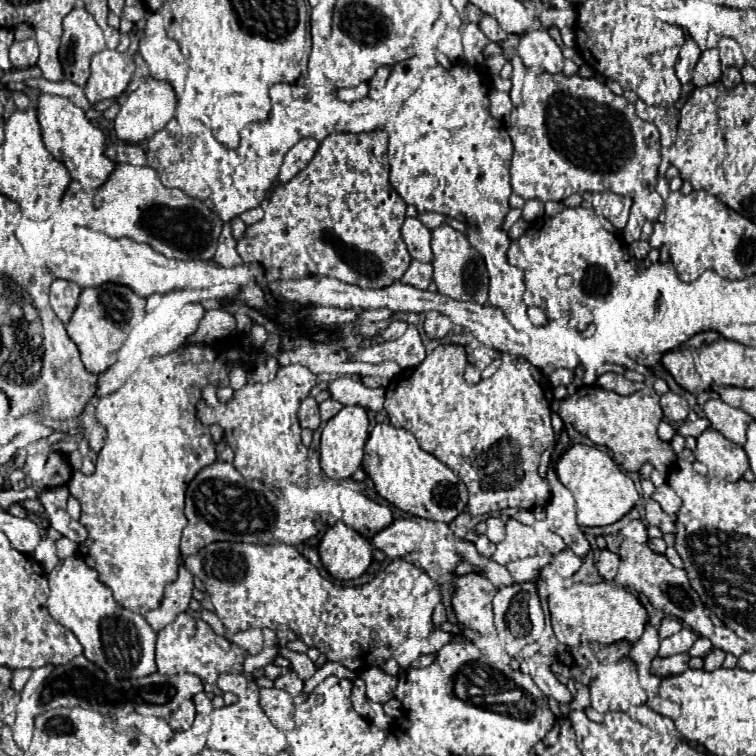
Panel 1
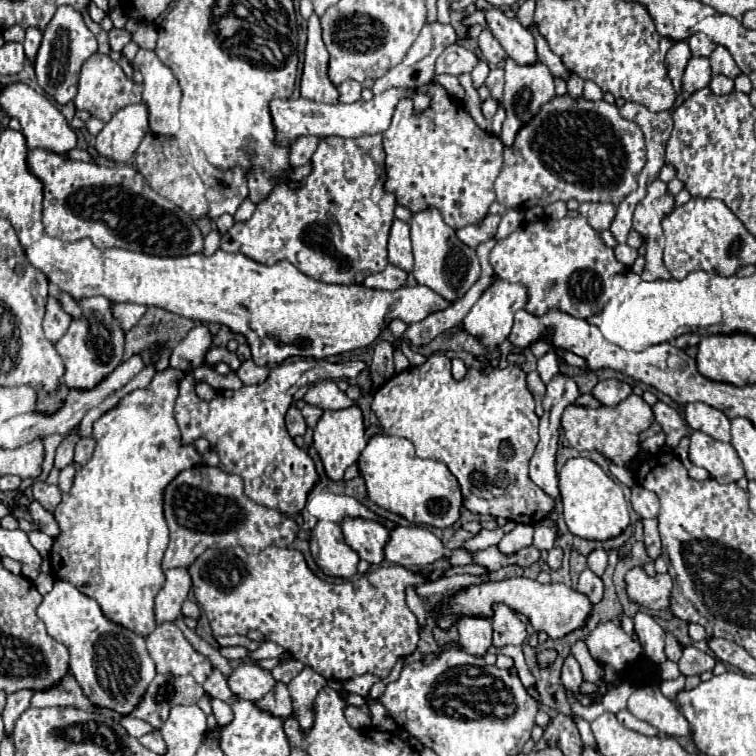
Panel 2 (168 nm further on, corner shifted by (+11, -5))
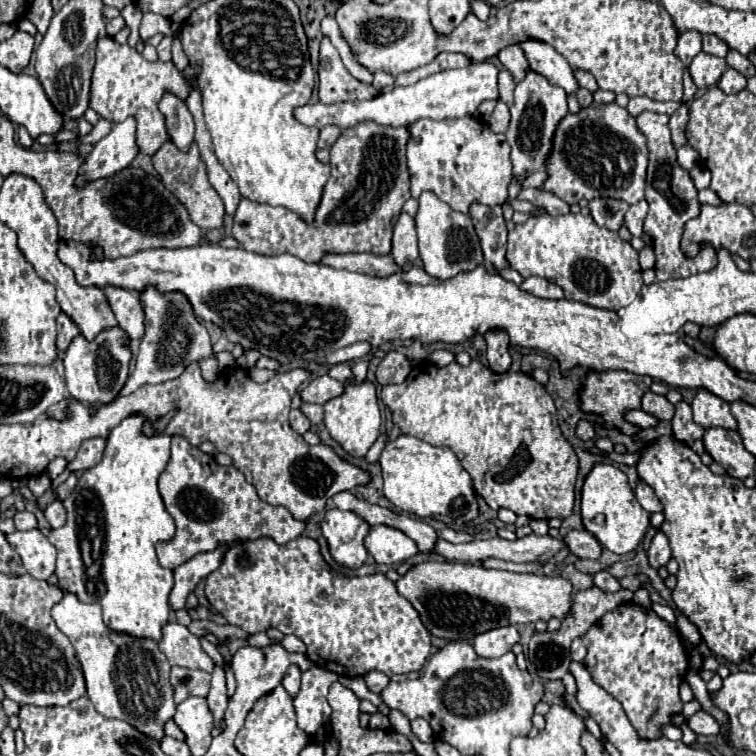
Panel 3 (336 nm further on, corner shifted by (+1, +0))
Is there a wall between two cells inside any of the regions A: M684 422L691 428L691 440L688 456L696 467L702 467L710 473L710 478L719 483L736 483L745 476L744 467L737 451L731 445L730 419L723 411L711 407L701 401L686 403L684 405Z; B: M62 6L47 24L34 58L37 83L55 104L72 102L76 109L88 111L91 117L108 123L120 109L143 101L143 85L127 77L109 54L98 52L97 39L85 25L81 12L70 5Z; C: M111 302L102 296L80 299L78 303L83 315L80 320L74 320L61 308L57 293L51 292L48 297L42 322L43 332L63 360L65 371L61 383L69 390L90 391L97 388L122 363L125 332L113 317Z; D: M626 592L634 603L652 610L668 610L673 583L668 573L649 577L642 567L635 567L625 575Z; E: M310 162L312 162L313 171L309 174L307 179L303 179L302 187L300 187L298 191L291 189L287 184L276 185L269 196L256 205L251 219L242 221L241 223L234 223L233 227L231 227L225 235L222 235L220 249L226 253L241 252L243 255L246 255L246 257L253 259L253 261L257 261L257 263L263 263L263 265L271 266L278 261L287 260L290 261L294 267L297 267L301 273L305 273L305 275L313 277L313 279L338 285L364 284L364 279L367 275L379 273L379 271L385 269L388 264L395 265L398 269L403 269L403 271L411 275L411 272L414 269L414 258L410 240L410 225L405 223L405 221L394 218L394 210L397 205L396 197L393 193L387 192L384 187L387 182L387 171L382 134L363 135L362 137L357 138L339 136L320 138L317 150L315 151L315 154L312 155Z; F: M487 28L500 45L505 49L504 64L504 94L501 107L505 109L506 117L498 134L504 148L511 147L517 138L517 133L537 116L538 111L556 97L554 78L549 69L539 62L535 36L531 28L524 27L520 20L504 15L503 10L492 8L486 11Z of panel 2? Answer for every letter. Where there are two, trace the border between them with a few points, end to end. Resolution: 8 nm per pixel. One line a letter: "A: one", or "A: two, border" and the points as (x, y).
A: two, border (692, 431), (700, 430), (718, 440), (730, 442)
B: two, border (97, 52), (93, 52), (82, 63), (78, 76), (77, 92), (72, 102)
C: two, border (74, 320), (69, 324), (66, 332), (53, 343)
D: one
E: two, border (394, 218), (387, 238), (386, 250), (389, 263)
F: two, border (506, 58), (510, 57), (518, 64), (538, 62)

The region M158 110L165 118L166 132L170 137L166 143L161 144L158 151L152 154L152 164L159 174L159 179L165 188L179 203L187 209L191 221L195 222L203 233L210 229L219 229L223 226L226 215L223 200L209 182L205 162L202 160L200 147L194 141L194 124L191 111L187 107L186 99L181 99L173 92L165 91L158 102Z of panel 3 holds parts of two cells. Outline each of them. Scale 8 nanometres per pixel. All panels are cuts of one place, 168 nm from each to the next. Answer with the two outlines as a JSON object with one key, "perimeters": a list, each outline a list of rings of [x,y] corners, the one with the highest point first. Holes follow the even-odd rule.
{"perimeters":[[[[165,91],[158,102],[158,110],[165,118],[166,132],[180,151],[186,151],[194,143],[194,124],[186,99]]],[[[169,139],[166,143],[161,144],[158,151],[150,157],[162,184],[175,196],[175,199],[179,199],[179,203],[187,209],[191,221],[195,222],[203,233],[223,226],[223,216],[226,215],[223,200],[209,182],[206,165],[202,160],[198,144],[194,142],[188,150],[180,151]]]]}

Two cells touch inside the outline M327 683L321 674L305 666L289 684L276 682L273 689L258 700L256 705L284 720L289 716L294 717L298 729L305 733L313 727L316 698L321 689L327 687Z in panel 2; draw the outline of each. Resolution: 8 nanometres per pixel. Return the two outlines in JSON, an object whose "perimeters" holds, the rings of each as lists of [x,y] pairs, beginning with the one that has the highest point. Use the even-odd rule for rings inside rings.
{"perimeters":[[[[309,666],[287,684],[292,702],[292,717],[297,720],[298,729],[308,732],[315,722],[316,698],[321,689],[326,688],[328,681]]],[[[282,681],[276,682],[273,689],[258,700],[256,705],[264,711],[269,711],[275,717],[282,717],[284,720],[292,716],[291,697],[287,684],[282,683]]]]}

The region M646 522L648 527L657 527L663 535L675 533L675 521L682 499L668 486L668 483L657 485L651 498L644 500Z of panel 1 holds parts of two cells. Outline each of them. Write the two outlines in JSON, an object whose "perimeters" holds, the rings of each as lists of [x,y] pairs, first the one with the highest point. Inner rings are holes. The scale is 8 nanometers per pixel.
{"perimeters":[[[[668,483],[657,485],[651,500],[658,502],[662,510],[670,517],[676,518],[678,510],[681,509],[682,499],[668,486]]],[[[650,498],[644,500],[646,522],[648,527],[657,527],[663,535],[666,533],[675,533],[675,521],[673,517],[666,514],[658,502],[651,500]]]]}

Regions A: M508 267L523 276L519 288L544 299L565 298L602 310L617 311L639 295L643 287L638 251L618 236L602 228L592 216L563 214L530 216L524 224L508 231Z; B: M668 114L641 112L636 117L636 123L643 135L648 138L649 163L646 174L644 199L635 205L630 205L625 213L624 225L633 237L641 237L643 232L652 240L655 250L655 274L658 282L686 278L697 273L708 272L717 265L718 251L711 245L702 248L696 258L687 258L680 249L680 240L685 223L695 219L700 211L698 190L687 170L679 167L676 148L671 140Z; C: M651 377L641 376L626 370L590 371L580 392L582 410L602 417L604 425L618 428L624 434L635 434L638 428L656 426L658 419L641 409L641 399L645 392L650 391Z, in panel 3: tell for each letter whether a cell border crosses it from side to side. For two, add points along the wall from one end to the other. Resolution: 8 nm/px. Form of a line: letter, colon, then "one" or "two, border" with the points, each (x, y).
A: two, border (524, 279), (528, 275), (534, 274), (545, 277), (555, 283), (562, 290), (564, 296)
B: two, border (644, 198), (647, 202), (647, 211), (643, 221), (644, 231)
C: two, border (639, 409), (632, 408), (622, 414), (622, 417), (628, 423), (633, 423), (638, 427)

